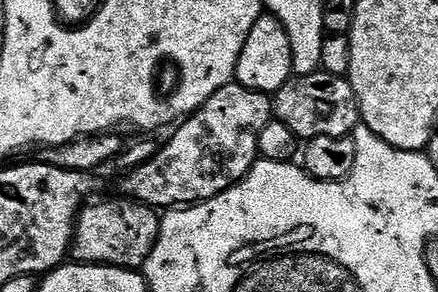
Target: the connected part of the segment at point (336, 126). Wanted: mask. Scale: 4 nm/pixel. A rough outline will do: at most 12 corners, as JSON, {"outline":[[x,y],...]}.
{"outline":[[289,78],[274,118],[300,140],[346,138],[362,122],[352,83]]}

